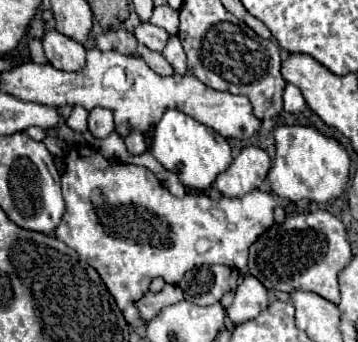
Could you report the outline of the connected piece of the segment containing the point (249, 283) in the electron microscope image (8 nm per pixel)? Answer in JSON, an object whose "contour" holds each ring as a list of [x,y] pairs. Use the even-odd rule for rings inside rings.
{"contour":[[[247,276],[239,284],[235,292],[235,300],[227,308],[227,314],[233,324],[243,324],[247,320],[257,318],[267,306],[269,306],[269,298],[267,298],[265,286],[257,278]]]}

